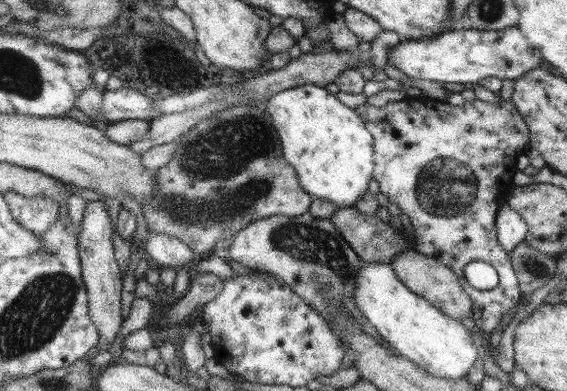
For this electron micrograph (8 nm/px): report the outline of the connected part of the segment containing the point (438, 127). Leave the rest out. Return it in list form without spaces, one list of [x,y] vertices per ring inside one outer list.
[[[499,93],[495,96],[499,98],[498,107],[478,99],[453,107],[421,95],[387,103],[384,107],[372,107],[364,103],[354,109],[366,125],[374,144],[373,177],[389,203],[394,203],[401,213],[408,216],[415,239],[413,249],[447,264],[461,280],[462,268],[471,261],[485,261],[497,271],[495,291],[478,291],[466,285],[466,282],[462,285],[471,298],[472,321],[489,334],[498,326],[500,316],[518,303],[522,295],[510,255],[500,245],[498,233],[494,231],[494,215],[499,211],[496,197],[502,187],[507,190],[513,187],[512,175],[517,171],[515,162],[519,155],[530,149],[531,141],[528,125],[524,124],[523,117],[516,112],[512,102],[502,100]]]

